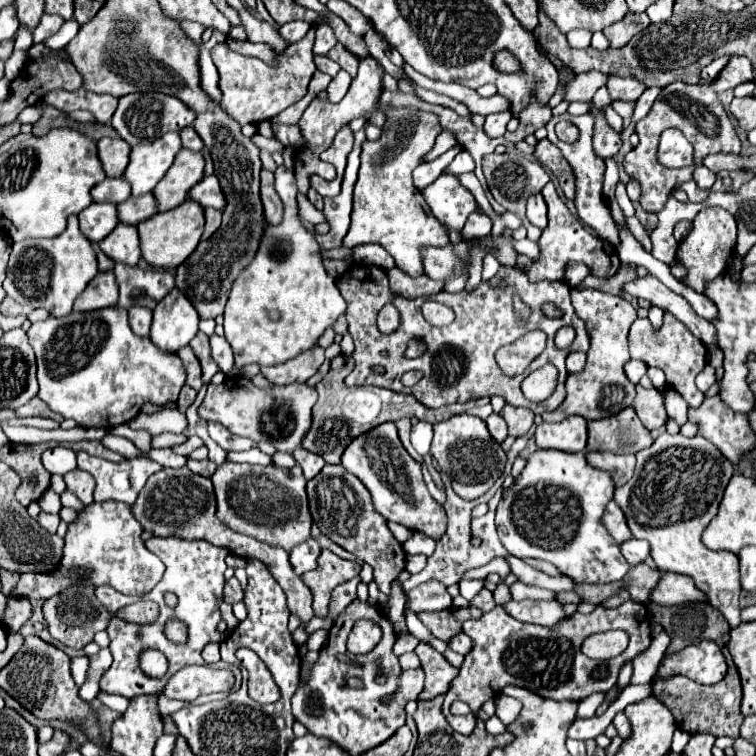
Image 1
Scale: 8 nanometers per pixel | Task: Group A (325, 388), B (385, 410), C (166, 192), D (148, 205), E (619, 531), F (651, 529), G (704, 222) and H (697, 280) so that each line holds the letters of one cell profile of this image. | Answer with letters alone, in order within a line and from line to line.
A B
C
D
E
F
G H

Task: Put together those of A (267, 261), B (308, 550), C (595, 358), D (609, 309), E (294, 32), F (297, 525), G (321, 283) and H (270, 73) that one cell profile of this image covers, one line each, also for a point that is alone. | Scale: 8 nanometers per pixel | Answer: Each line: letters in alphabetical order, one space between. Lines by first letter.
A G
B
C D
E
F
H

